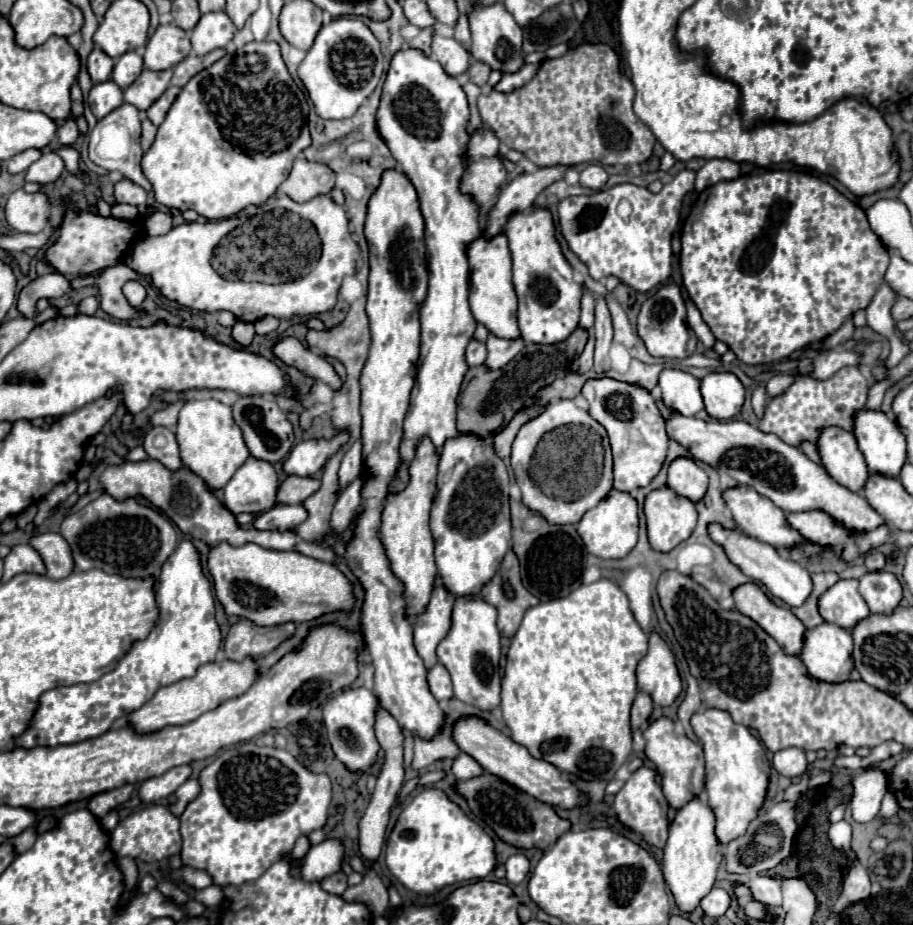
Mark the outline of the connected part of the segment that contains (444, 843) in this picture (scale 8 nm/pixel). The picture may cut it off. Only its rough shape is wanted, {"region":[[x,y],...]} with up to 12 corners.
{"region":[[442,790],[406,804],[386,866],[432,894],[486,878],[494,842]]}

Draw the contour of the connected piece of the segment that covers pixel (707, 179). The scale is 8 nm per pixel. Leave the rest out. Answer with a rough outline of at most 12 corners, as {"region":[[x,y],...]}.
{"region":[[708,160],[696,172],[696,190],[740,176],[730,160]]}

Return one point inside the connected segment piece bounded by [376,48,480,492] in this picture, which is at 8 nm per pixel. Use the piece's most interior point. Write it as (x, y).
(423, 112)

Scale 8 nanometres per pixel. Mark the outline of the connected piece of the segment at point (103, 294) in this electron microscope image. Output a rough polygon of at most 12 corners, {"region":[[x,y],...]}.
{"region":[[126,264],[98,276],[72,278],[72,290],[96,286],[101,308],[116,320],[146,316],[122,294],[126,280],[140,278]]}

